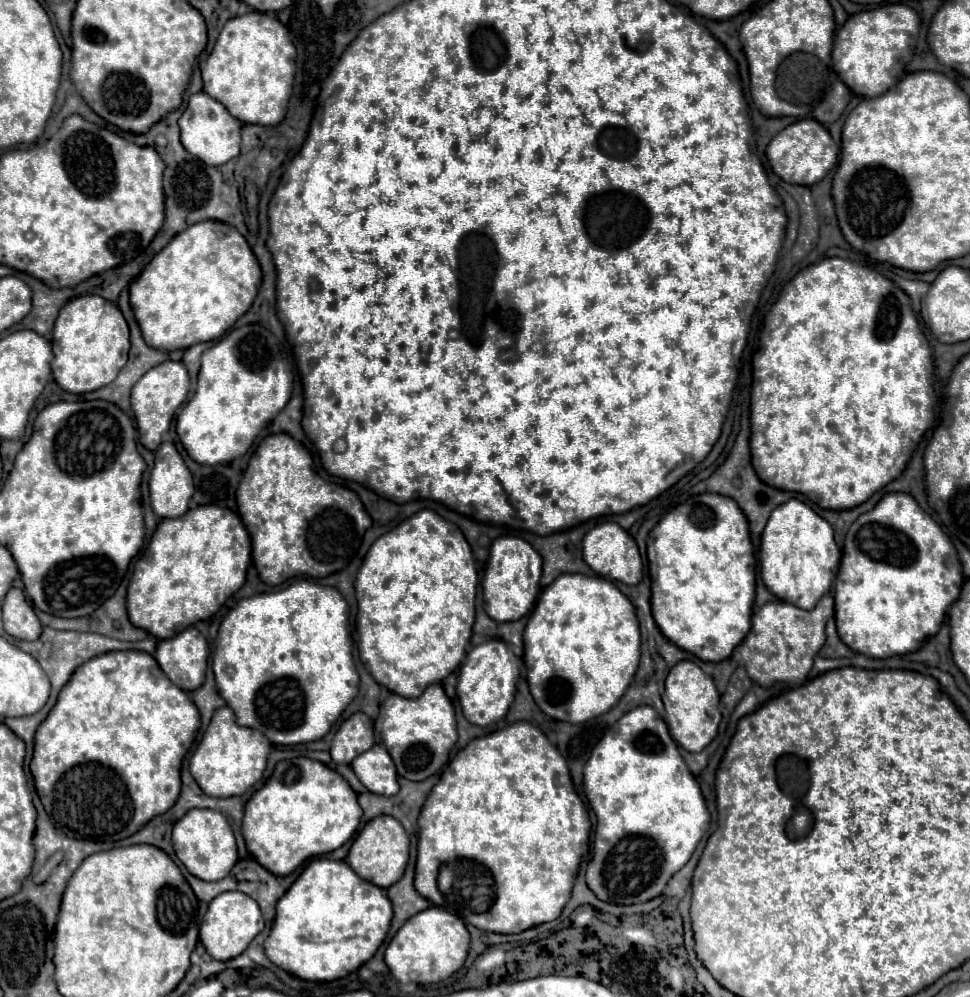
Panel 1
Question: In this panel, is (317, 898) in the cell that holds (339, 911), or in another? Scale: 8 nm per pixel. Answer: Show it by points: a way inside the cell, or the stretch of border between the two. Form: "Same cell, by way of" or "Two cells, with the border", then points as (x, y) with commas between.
Same cell, by way of (328, 906)

